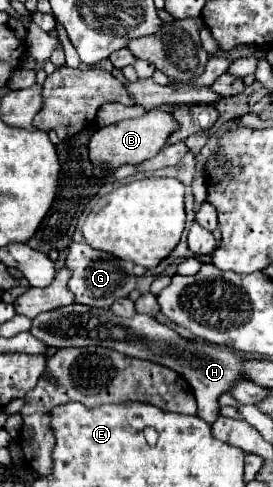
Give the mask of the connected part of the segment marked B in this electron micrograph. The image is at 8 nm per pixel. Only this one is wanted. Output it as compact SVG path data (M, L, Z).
M150 110L138 118L132 120L120 120L116 124L104 126L90 138L88 144L88 156L94 162L94 166L102 166L108 170L116 170L124 164L140 164L160 152L160 148L166 144L166 138L178 128L178 122L172 118L170 112L164 110Z

